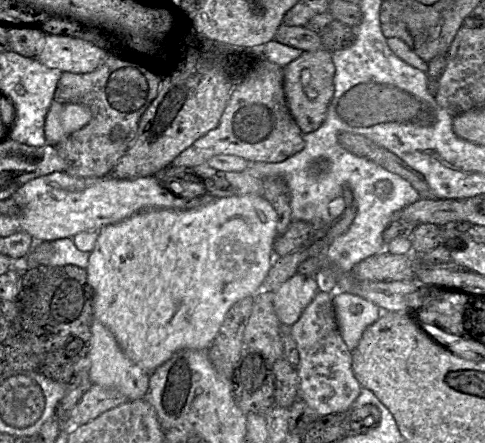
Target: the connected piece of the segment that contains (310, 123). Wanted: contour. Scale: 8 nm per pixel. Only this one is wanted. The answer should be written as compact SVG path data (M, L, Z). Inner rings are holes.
M322 48L303 52L300 57L283 68L283 86L290 113L302 133L317 130L325 121L328 106L334 96L335 65L332 53Z

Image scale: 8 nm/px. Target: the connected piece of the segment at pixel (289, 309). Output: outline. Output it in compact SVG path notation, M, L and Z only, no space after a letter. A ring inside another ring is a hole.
M295 273L274 293L277 317L282 324L292 326L318 293L318 285L313 276Z

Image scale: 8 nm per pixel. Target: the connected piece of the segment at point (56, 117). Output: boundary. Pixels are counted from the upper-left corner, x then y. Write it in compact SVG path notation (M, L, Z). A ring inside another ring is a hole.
M52 101L44 124L46 144L56 146L72 133L86 126L91 118L92 112L85 105Z

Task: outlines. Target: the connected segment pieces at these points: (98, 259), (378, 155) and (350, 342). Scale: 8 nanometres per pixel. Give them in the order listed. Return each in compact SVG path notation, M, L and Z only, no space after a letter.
M247 194L216 198L204 206L190 210L147 209L101 228L86 268L89 284L94 291L94 317L113 333L125 355L147 372L154 371L179 350L208 350L231 306L242 298L255 296L264 289L266 277L274 261L273 245L278 237L277 221L278 215L274 207L263 195Z
M353 132L340 133L338 141L348 152L372 160L409 181L419 192L421 198L433 198L424 175L410 167L392 151L376 144L363 134Z
M345 292L333 294L333 305L342 339L352 352L364 330L375 323L383 311L372 302Z

